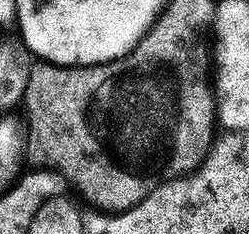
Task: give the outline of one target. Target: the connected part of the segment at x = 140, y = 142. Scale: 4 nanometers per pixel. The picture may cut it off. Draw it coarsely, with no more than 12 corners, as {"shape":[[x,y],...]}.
{"shape":[[210,53],[29,71],[33,166],[105,214],[213,140]]}

